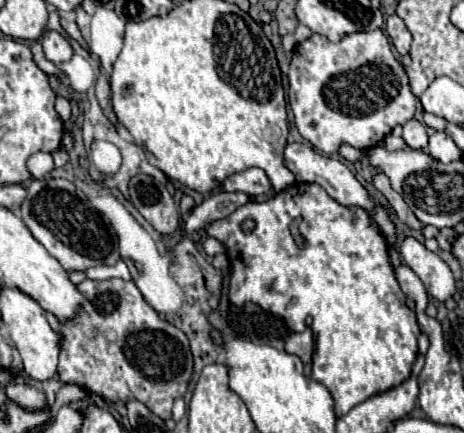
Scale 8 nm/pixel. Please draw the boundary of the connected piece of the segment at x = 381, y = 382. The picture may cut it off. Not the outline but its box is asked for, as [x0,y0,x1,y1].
[207,183,421,417]

